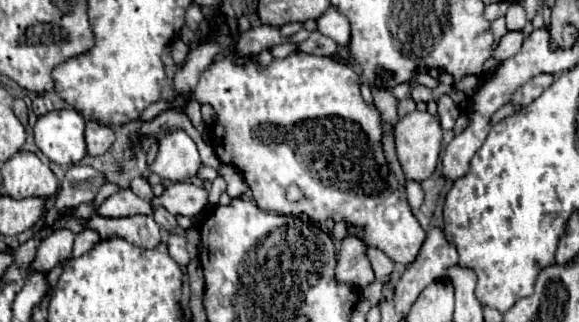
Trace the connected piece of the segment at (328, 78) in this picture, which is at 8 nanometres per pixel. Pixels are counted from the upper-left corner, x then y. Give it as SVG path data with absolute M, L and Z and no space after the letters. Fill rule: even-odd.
M232 51L214 61L200 75L194 99L198 103L210 103L216 111L212 147L222 163L236 167L244 175L260 209L280 215L308 217L316 223L334 219L364 227L364 239L368 245L384 251L394 263L414 263L426 233L412 215L406 193L400 191L396 177L386 165L380 145L380 113L364 103L360 87L356 85L356 71L350 65L332 57L294 53L286 59L274 59L270 65L262 67L258 57L238 55ZM292 183L296 183L304 193L298 203L290 203L286 199L286 187Z

